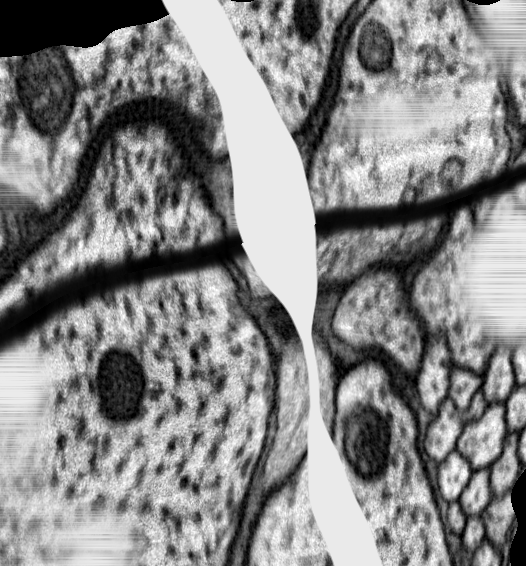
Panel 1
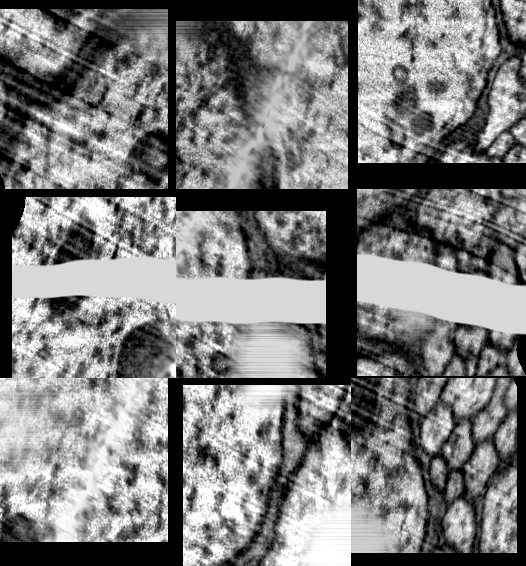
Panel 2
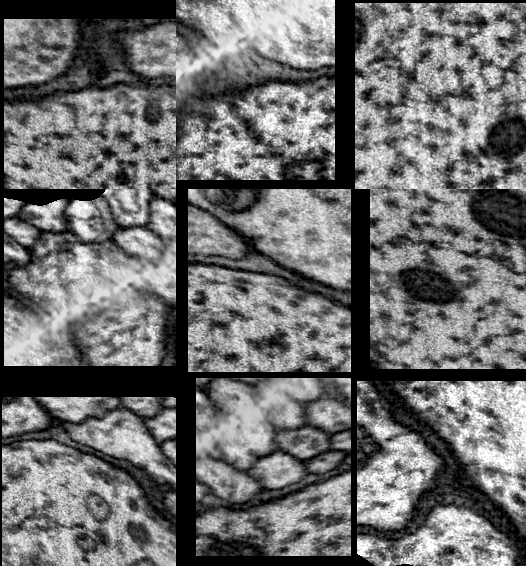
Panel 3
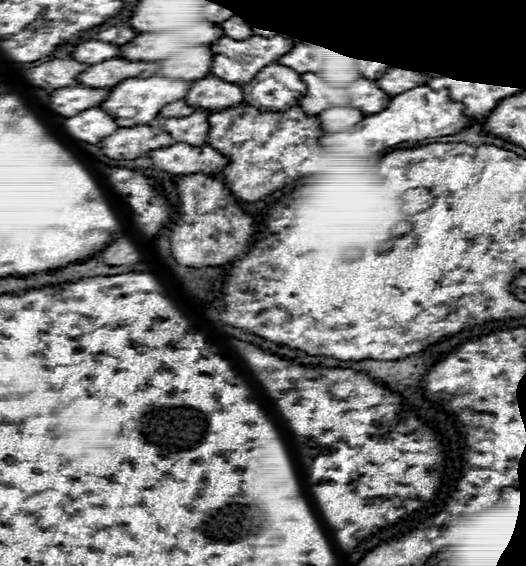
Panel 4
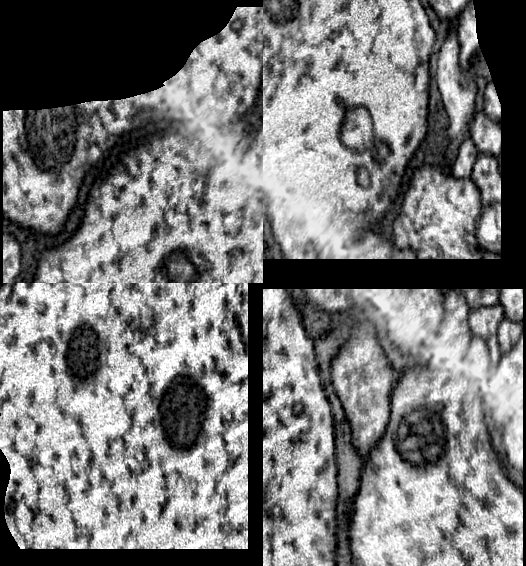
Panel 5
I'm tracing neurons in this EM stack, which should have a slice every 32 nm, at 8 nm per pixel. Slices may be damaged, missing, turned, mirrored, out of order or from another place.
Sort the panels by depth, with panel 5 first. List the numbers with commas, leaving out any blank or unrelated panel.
5, 2, 3, 4, 1

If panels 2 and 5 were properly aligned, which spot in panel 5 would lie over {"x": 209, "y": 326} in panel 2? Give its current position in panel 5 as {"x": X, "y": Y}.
{"x": 281, "y": 380}

